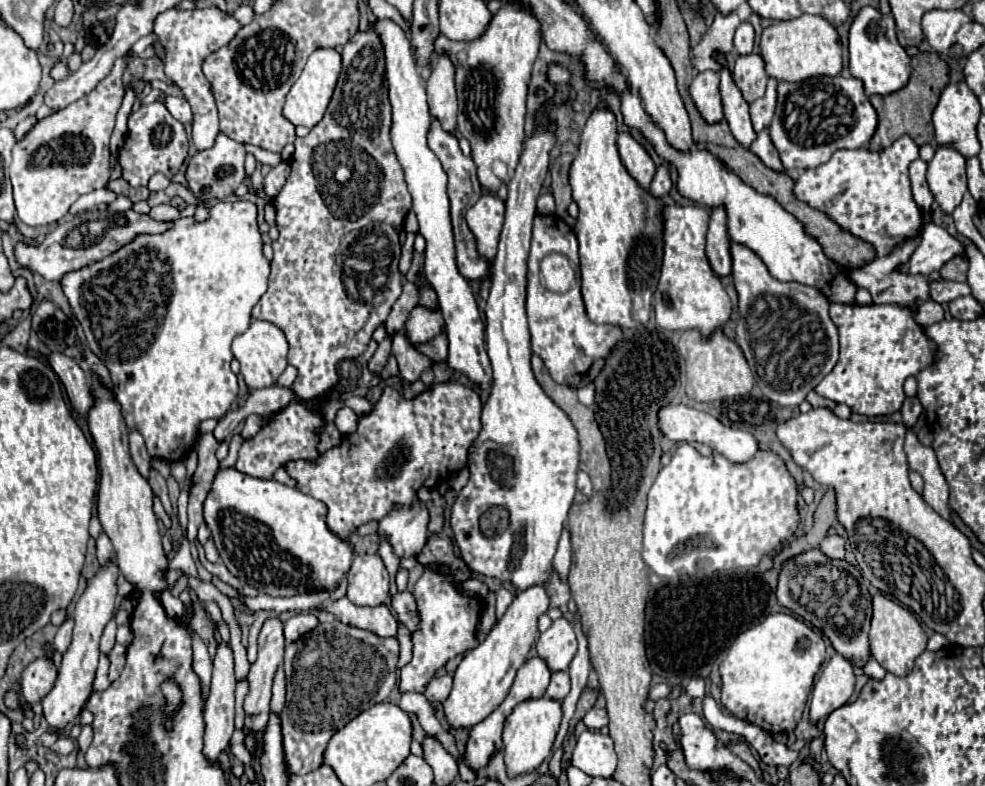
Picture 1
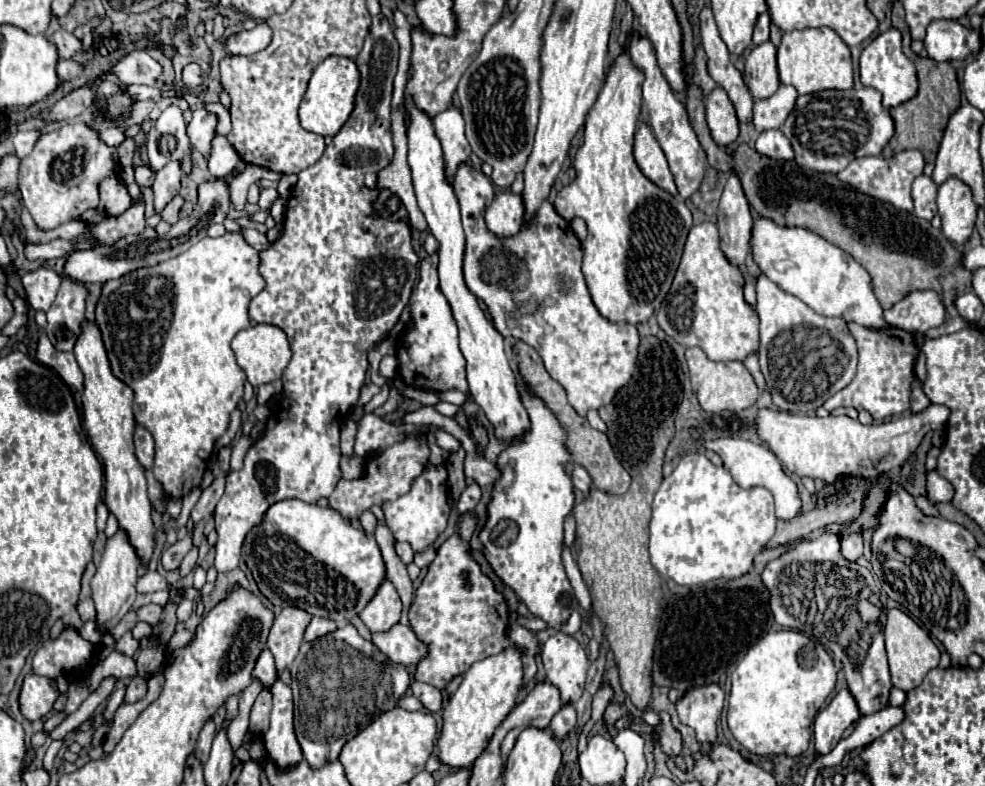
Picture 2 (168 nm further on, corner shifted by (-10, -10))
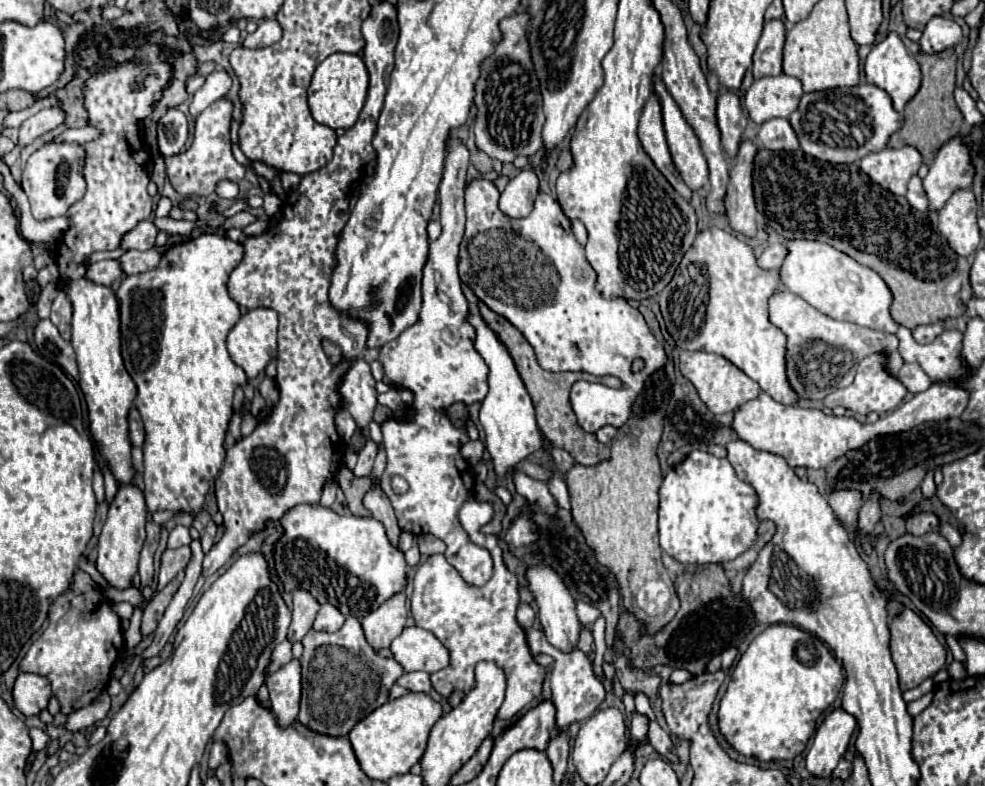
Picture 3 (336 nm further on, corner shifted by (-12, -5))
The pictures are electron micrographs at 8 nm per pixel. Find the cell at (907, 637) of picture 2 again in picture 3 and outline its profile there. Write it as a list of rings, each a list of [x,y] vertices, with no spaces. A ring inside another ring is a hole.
[[[904,608],[898,616],[890,620],[890,650],[892,660],[896,664],[898,676],[900,676],[900,688],[910,690],[916,688],[924,678],[934,676],[940,668],[944,668],[946,662],[946,648],[940,644],[932,628],[910,608]]]

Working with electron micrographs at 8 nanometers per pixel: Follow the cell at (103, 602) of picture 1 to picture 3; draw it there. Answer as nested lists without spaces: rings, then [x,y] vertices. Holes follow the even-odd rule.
[[[122,486],[118,488],[116,500],[110,504],[106,524],[100,534],[98,544],[98,560],[96,568],[102,578],[114,586],[116,590],[126,590],[134,582],[134,574],[138,572],[140,550],[146,540],[146,502],[142,492],[136,486]]]

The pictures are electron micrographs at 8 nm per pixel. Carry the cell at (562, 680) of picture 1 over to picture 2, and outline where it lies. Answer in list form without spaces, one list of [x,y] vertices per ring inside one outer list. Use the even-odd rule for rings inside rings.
[[[564,705],[552,719],[548,731],[552,731],[552,737],[556,741],[564,741],[568,733],[576,727],[576,711],[572,705]]]

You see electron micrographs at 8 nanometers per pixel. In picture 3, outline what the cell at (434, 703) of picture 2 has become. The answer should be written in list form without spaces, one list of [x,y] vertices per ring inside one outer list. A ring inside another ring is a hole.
[[[406,672],[400,680],[400,686],[408,688],[410,692],[422,692],[422,694],[430,694],[432,690],[432,682],[430,682],[430,674],[428,672]]]

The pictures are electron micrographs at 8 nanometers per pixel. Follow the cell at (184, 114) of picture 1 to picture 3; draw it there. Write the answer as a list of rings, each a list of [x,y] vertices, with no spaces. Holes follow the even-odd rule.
[[[220,98],[196,118],[192,148],[188,148],[184,154],[169,157],[156,153],[166,162],[166,172],[176,192],[180,192],[182,196],[208,196],[214,192],[216,182],[220,182],[222,178],[228,178],[232,182],[240,182],[244,178],[248,168],[238,164],[230,150],[230,118],[232,118],[232,104]]]

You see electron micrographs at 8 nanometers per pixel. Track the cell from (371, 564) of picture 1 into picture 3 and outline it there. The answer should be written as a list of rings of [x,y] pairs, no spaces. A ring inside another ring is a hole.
[[[398,592],[362,618],[362,630],[374,650],[388,648],[390,642],[404,630],[408,616],[404,604],[406,596],[404,592]]]

